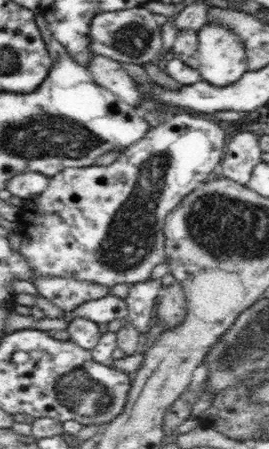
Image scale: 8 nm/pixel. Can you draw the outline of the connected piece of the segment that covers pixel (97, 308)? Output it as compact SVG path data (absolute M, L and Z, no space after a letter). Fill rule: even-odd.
M110 293L100 299L83 303L80 307L76 307L75 311L66 312L64 320L69 324L74 317L82 317L99 325L108 324L115 319L126 319L128 315L129 309L125 300Z

